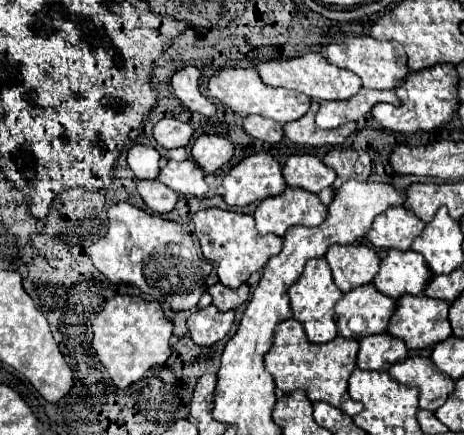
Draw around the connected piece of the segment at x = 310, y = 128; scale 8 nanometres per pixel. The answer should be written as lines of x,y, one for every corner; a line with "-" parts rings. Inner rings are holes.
312,101
308,115
284,125
284,135
292,143
300,143
300,145
340,145
356,129
356,123
344,123
344,127
322,131
314,123
316,113
318,113
318,101

